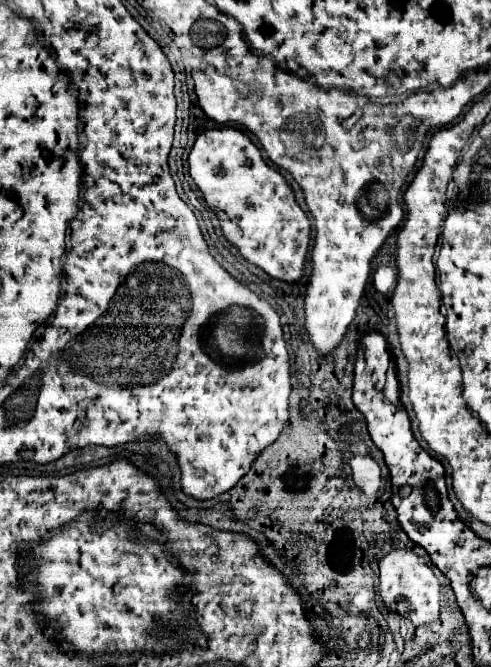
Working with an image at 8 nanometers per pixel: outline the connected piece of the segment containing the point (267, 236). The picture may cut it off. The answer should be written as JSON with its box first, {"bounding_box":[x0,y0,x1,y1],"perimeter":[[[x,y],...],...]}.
{"bounding_box":[190,127,310,283],"perimeter":[[[220,127],[220,129],[208,129],[198,135],[192,151],[190,151],[190,177],[194,179],[196,187],[204,193],[206,203],[218,213],[220,227],[224,237],[238,247],[244,259],[264,269],[270,277],[296,283],[304,277],[304,263],[308,255],[310,245],[310,219],[302,211],[302,207],[296,203],[292,187],[286,183],[286,179],[278,173],[278,169],[270,167],[262,155],[260,149],[250,141],[250,137],[234,127]]]}

